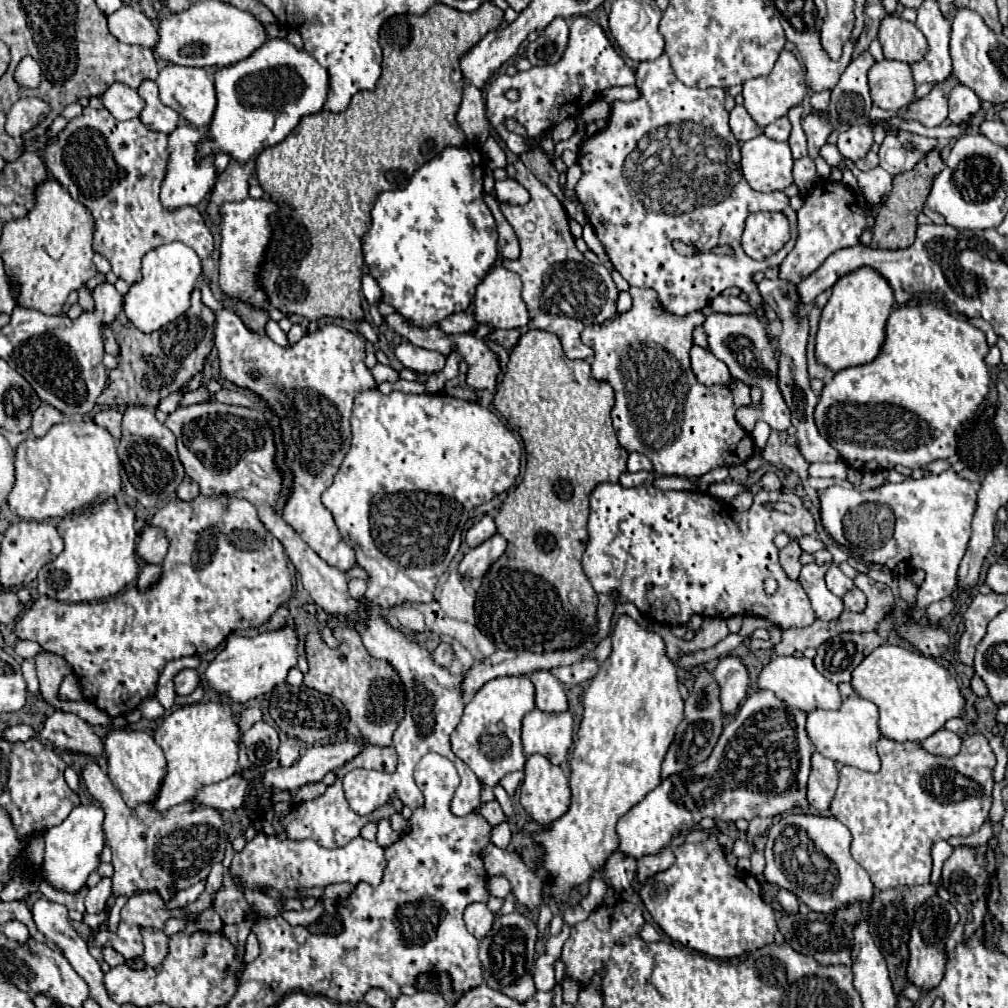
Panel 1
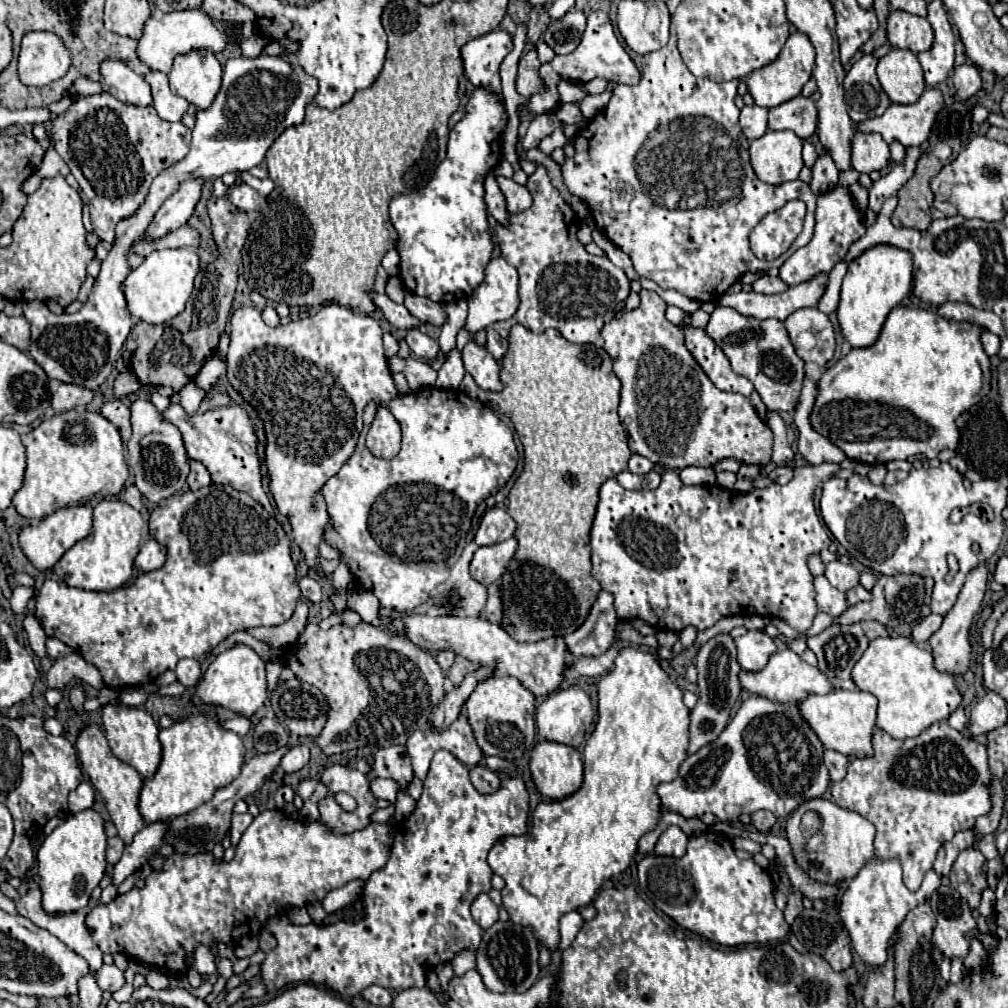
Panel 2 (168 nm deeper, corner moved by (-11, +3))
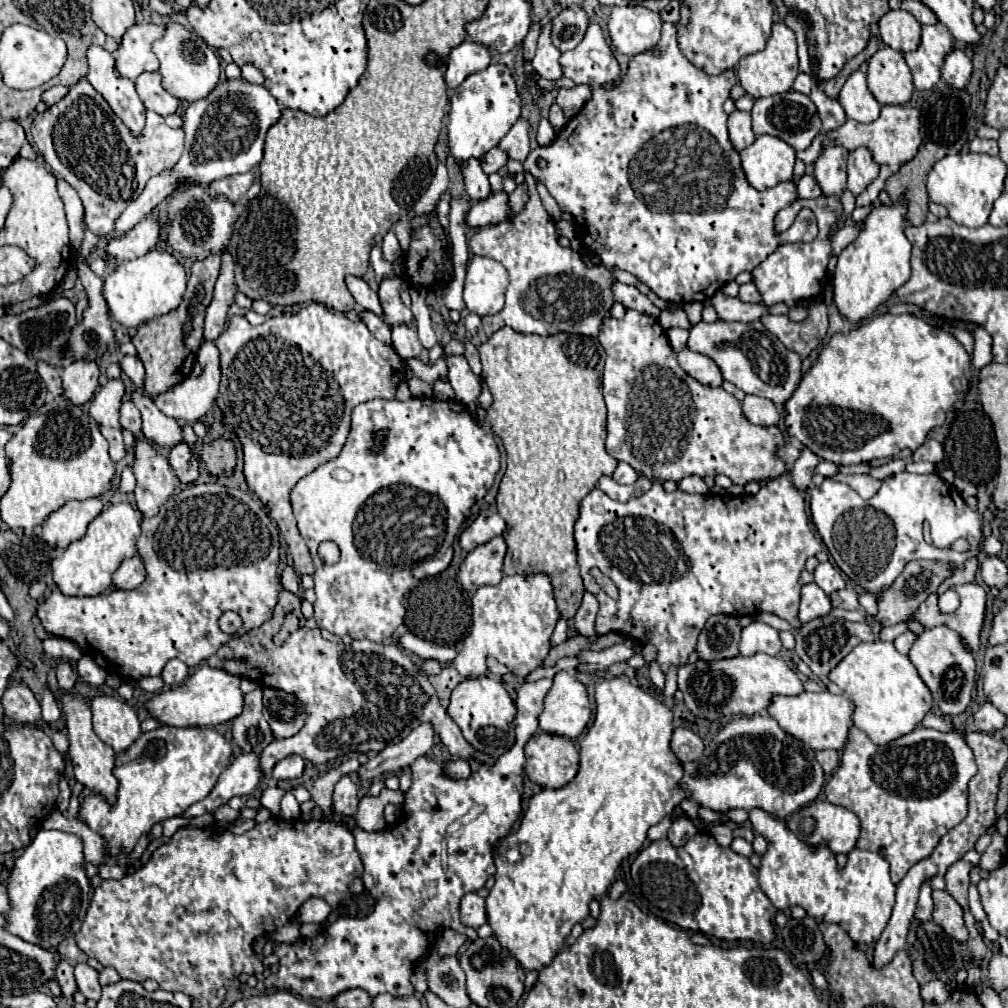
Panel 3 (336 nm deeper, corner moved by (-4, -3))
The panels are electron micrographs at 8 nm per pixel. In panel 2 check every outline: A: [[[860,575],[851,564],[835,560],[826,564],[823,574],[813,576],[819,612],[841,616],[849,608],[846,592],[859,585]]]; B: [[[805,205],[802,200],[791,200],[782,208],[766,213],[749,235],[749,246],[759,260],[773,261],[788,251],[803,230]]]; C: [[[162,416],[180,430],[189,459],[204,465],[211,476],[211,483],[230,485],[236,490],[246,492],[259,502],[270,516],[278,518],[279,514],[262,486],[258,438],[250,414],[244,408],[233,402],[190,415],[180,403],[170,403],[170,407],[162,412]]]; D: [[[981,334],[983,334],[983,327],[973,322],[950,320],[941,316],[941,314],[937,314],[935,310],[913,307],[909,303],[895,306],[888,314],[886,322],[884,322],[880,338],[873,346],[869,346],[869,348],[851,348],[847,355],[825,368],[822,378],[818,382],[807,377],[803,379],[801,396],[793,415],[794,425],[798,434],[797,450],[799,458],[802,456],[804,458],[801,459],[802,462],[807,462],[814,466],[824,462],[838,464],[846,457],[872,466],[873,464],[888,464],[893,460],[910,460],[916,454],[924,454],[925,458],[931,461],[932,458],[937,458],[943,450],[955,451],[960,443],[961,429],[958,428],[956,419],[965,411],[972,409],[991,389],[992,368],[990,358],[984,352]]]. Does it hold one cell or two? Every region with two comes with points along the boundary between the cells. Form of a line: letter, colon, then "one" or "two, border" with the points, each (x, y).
A: two, border (823, 573), (836, 588), (845, 593)
B: one
C: one
D: two, border (817, 382), (817, 396), (810, 411), (809, 422), (819, 433), (827, 437), (847, 456)

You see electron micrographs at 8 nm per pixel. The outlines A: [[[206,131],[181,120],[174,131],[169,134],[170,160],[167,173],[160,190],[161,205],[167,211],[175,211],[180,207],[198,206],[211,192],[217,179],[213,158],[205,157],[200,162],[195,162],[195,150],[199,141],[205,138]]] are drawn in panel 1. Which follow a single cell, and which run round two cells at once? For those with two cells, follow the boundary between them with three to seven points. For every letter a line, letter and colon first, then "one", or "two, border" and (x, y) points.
A: one

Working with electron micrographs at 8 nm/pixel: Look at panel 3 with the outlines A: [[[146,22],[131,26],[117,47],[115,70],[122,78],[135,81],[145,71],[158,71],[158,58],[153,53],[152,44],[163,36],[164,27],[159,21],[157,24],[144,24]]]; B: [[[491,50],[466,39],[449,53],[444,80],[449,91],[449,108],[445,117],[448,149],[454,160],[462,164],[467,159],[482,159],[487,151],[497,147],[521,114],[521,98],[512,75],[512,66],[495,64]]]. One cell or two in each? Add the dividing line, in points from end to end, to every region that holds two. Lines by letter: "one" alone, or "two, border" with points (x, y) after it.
A: one
B: two, border (493, 60), (482, 70), (471, 73), (449, 92)

